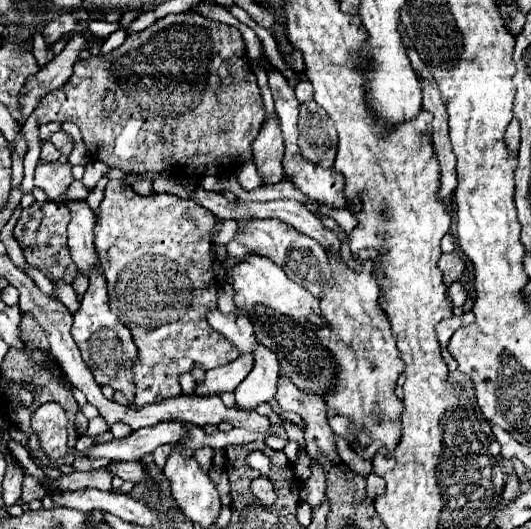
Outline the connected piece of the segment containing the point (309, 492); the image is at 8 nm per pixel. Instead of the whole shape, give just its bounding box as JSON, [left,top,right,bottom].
[300,465,326,509]

